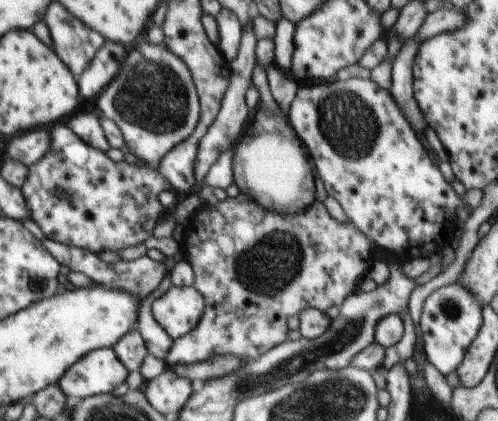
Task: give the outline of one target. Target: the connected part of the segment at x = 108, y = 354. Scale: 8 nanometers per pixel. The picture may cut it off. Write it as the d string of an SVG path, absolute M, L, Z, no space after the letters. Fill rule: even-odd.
M99 348L74 363L57 382L66 395L68 405L100 393L112 393L126 383L130 371L116 356L113 348Z

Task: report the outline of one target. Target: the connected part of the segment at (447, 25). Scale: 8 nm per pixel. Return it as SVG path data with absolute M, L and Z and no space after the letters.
M442 7L435 12L428 13L414 36L415 41L421 43L437 34L459 29L465 23L465 18L464 12L456 8Z

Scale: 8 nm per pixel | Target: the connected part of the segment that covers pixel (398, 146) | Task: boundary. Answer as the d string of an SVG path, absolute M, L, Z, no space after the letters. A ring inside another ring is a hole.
M351 76L326 84L302 86L290 105L288 116L294 133L308 146L316 174L324 182L327 194L340 203L350 222L384 252L407 254L408 258L441 254L459 236L456 209L470 205L473 210L482 202L480 189L466 190L465 197L454 191L416 136L391 92L380 88L371 78Z

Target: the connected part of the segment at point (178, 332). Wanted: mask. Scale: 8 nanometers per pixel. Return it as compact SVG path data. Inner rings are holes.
M172 285L152 303L152 314L156 322L175 341L188 334L199 323L205 310L204 297L192 287Z

